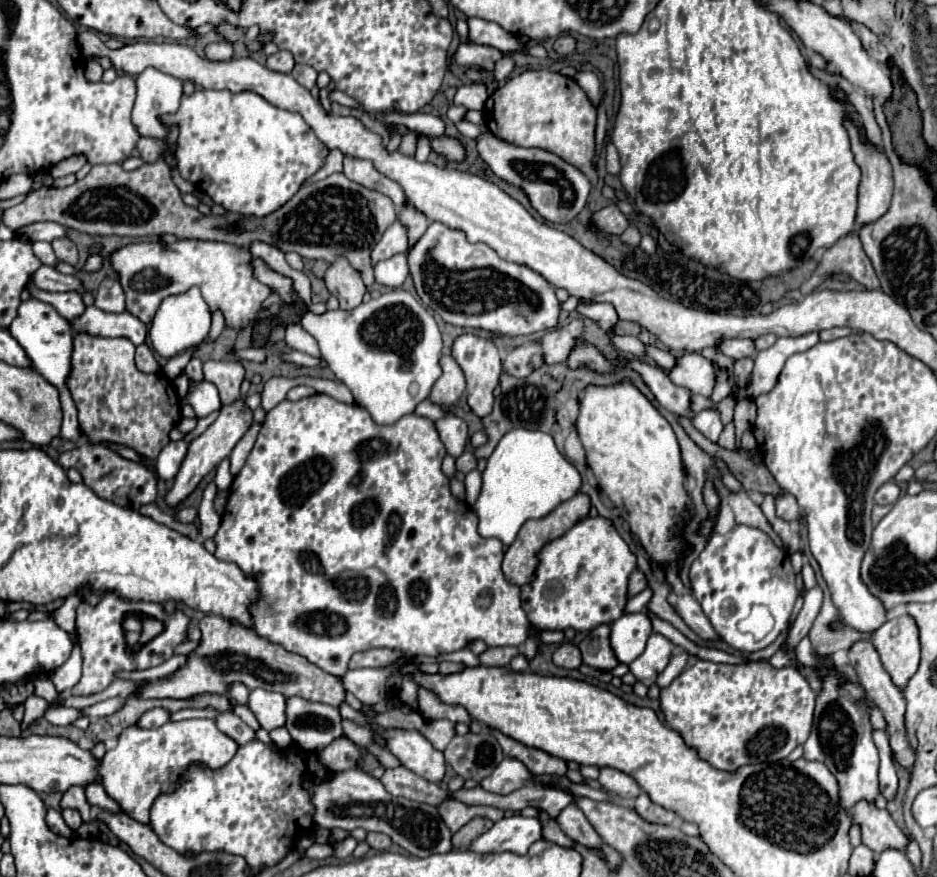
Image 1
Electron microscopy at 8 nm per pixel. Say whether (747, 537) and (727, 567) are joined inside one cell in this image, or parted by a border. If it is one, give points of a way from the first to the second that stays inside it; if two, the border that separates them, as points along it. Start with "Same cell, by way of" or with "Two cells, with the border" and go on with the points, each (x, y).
Same cell, by way of (730, 556)

